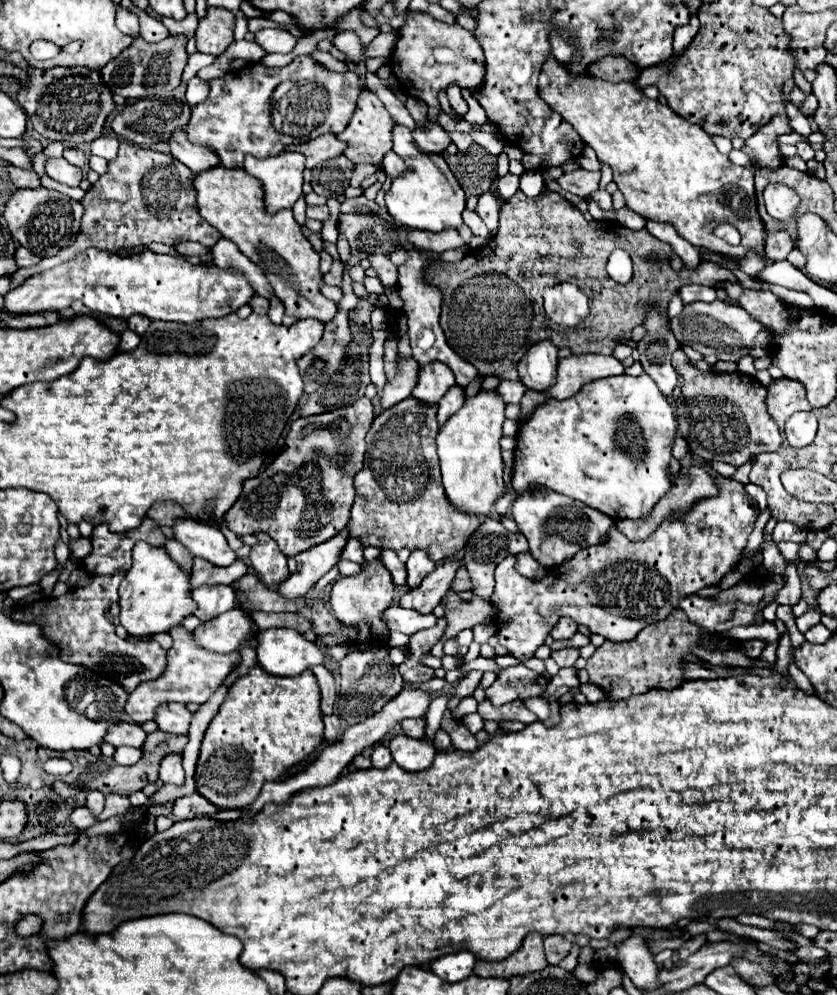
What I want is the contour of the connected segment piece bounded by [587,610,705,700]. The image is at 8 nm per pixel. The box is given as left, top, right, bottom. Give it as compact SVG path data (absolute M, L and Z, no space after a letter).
M681 610L671 612L665 620L657 624L645 626L637 638L629 642L609 642L605 640L603 646L595 650L595 654L587 660L589 682L599 686L609 698L629 698L633 694L649 692L651 688L673 690L681 682L683 672L683 658L691 654L693 646L699 646L699 640L705 636L701 628L691 624Z

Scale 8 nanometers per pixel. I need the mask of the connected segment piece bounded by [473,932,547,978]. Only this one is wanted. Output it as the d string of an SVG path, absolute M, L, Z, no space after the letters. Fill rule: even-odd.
M531 932L525 936L521 948L511 954L505 960L499 962L485 962L485 960L477 960L475 964L475 974L489 978L511 978L511 976L519 976L525 972L535 972L535 970L543 970L547 966L545 960L545 952L543 952L543 936L539 932Z

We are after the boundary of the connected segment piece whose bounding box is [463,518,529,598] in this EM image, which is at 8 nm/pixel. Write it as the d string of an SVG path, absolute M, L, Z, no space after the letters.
M485 518L485 522L471 534L471 540L465 546L465 554L463 554L463 566L469 572L469 578L473 582L473 594L475 596L483 596L489 598L493 592L493 570L495 566L507 558L509 554L517 554L517 552L527 552L527 538L521 532L507 532L503 528L501 522L493 520L493 518Z

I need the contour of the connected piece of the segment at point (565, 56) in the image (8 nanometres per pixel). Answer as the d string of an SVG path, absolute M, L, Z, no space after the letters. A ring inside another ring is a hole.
M555 32L551 34L551 48L553 48L553 54L559 62L571 62L573 60L573 48Z

